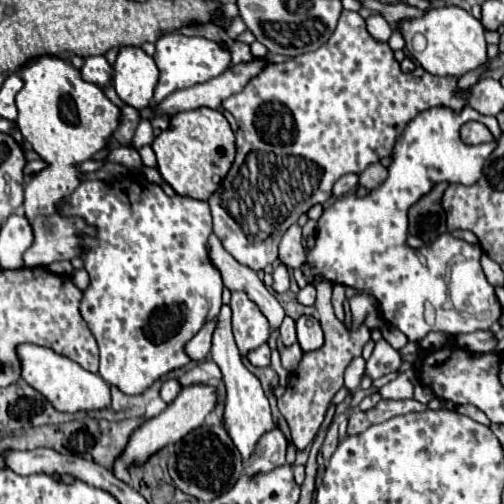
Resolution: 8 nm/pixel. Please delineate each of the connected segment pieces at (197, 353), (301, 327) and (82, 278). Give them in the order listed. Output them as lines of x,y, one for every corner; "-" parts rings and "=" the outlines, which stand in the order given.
208,321
186,345
184,351
192,361
202,361
206,353
210,351
210,341
212,341
212,329
216,327
216,321
=
302,315
296,321
296,333
298,333
298,343
302,347
302,351
314,351
320,349
324,339
322,339
322,329
316,317
306,317
=
76,257
76,259
72,259
72,263
74,263
74,271
70,275
72,281
76,281
76,285
80,285
80,289
86,289
90,285
90,277
84,269
84,261
80,257

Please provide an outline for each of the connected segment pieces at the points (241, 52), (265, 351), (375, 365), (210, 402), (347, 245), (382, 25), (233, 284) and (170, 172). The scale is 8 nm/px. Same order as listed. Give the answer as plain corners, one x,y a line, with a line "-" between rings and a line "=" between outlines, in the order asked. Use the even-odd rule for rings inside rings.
234,41
234,45
232,45
230,53
232,53
232,63
234,63
234,65
236,65
236,63
242,63
242,61
250,61
250,59
252,59
250,45
246,45
246,43
242,43
242,41
=
264,343
260,345
260,349
254,349
250,355
248,355
250,363
254,367
268,367
270,365
270,347
=
380,339
376,341
372,357
366,363
366,375
370,379
378,379
382,375
394,373
400,367
400,363
402,363
400,353
386,339
=
190,385
190,387
184,387
178,397
156,417
144,421
138,429
134,429
134,433
130,435
124,451
120,453
120,457
114,459
114,475
118,477
124,483
130,483
130,469
132,467
140,467
144,465
152,455
156,455
160,449
164,449
166,445
172,445
172,443
178,443
182,437
186,437
190,431
198,429
206,415
214,409
216,405
216,389
210,387
210,385
=
468,105
458,115
452,113
450,109
436,107
412,119
408,123
408,129
404,131
404,137
400,137
400,141
396,143
396,149
392,153
392,165
388,167
388,179
382,183
382,187
370,191
368,197
360,199
356,195
348,195
344,199
334,201
330,207
326,207
322,217
318,219
316,247
312,251
306,251
308,265
304,267
304,273
308,275
308,281
312,281
312,275
322,275
330,283
342,283
348,287
356,287
358,291
368,291
380,303
380,313
384,313
386,321
396,325
412,343
420,343
430,331
442,331
446,335
458,337
462,333
472,333
476,329
490,329
492,323
496,323
502,317
502,307
498,303
494,287
486,281
486,275
480,267
480,253
474,253
474,245
462,239
456,239
451,233
446,232
440,235
440,239
436,239
432,245
426,245
420,249
406,247
410,207
440,181
474,185
482,175
484,161
496,149
496,141
466,145
460,139
460,127
470,119
484,123
494,137
500,137
502,131
498,127
498,119
476,113
-
426,301
430,301
436,311
436,319
432,325
424,321
=
370,15
366,19
366,27
368,27
368,33
378,39
378,41
388,41
388,37
392,35
392,29
390,25
384,21
384,17
380,15
=
212,233
208,237
208,259
214,265
214,269
220,271
224,287
230,291
246,291
256,305
260,305
260,311
268,317
270,327
280,327
280,321
284,319
284,309
274,297
274,293
262,283
262,279
256,275
256,271
248,269
246,265
240,265
222,245
220,239
=
208,107
178,113
152,143
162,179
182,197
208,201
234,163
234,133
228,119

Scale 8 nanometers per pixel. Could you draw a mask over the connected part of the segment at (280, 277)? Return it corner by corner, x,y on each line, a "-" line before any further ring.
280,263
276,267
276,271
274,271
274,285
272,285
272,289
276,293
284,293
284,291
288,291
288,287
290,287
290,269
288,269
288,265

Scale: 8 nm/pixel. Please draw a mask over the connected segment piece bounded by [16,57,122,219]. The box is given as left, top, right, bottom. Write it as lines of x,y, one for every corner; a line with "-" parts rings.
40,57
24,65
22,91
16,95
18,119
16,125
40,159
48,165
34,173
24,191
24,213
28,219
36,215
52,215
60,211
60,201
66,201
82,183
82,173
76,163
90,161
100,153
122,121
122,111
96,85
86,83
80,71
58,57

